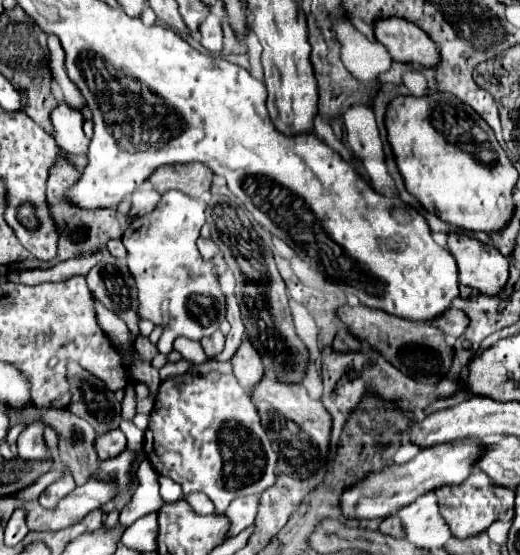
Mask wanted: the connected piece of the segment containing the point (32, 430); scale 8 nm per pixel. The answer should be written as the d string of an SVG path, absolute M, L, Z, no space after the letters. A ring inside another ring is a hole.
M32 424L30 428L24 428L16 440L18 444L18 454L26 460L42 460L46 456L50 456L48 446L44 444L42 438L42 424Z

